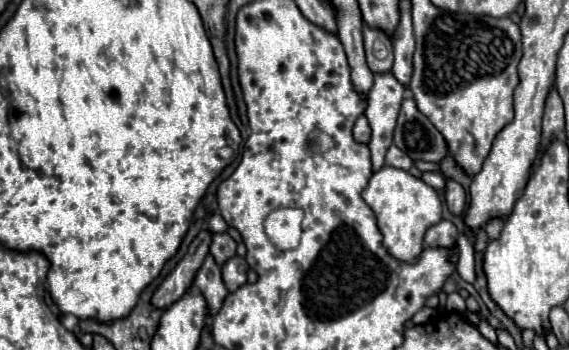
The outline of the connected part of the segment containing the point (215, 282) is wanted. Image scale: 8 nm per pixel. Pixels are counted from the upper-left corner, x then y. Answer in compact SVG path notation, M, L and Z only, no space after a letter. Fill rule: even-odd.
M209 253L205 259L203 259L203 265L199 267L197 275L195 275L195 285L199 287L199 291L205 295L207 303L209 303L209 313L217 313L225 295L229 293L227 287L223 285L223 279L221 279L221 267L215 263L213 255Z

